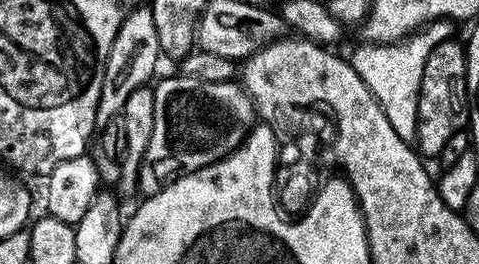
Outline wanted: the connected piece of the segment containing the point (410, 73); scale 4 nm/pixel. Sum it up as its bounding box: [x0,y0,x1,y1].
[349,20,455,143]

